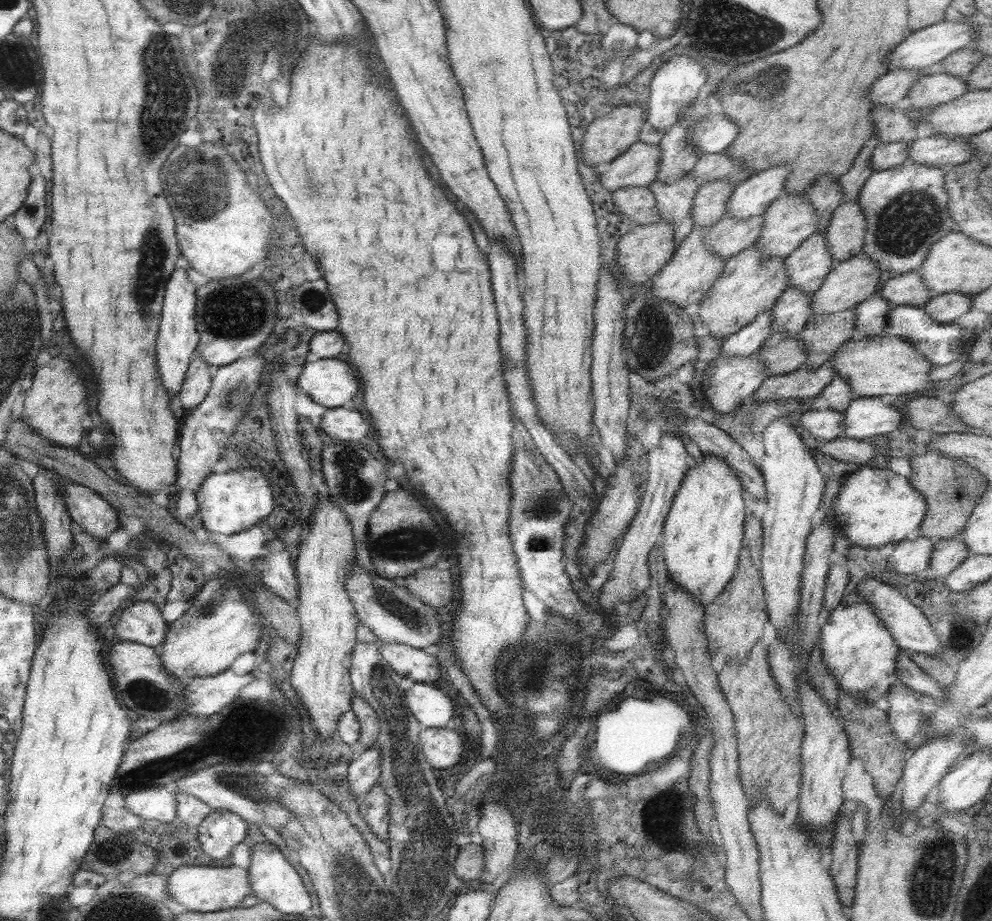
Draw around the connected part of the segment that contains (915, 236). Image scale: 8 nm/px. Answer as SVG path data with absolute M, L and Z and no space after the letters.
M905 141L877 143L869 156L872 173L856 198L865 215L861 254L873 259L881 271L891 270L896 275L918 271L931 244L956 231L955 221L947 214L943 170L909 161L908 144Z

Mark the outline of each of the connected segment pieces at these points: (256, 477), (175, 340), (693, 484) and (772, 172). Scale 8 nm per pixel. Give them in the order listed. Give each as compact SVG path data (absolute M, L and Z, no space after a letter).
M230 470L219 474L209 473L194 491L197 501L197 516L201 521L203 534L215 533L229 536L251 526L258 525L273 508L273 492L269 480L257 470Z
M175 269L167 280L162 299L154 350L159 384L167 392L170 405L174 409L176 404L175 396L177 396L177 392L181 388L183 378L185 378L189 358L194 354L198 344L194 320L195 290L196 287L190 281L187 281L185 274Z
M705 455L701 464L693 465L691 469L685 471L663 521L660 556L666 577L681 591L689 593L703 608L715 600L735 573L735 565L742 547L743 518L745 518L741 494L743 487L735 471L723 459Z
M773 165L747 177L735 185L725 211L735 219L747 219L762 215L772 200L785 195L783 184L789 169L785 165Z

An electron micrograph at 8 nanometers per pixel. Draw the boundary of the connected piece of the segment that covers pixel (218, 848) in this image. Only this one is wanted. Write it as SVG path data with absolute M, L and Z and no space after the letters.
M215 810L197 826L196 840L201 852L211 860L223 860L246 836L247 824L239 817Z

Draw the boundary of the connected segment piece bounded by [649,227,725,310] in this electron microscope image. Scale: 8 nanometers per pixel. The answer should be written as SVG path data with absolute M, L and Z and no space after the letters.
M692 227L689 234L681 240L679 246L674 250L673 256L669 258L663 269L659 270L657 276L652 280L649 288L656 298L685 310L688 305L701 300L705 292L711 288L723 271L725 260L713 255L705 247L703 236L707 234L707 230L708 227Z

